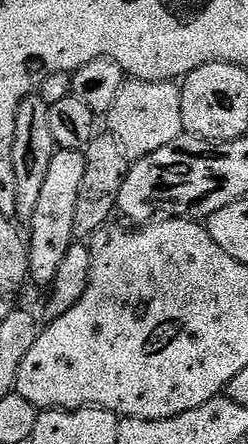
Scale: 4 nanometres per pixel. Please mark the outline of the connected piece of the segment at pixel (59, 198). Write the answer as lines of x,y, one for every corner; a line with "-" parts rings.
58,149
51,159
51,167
43,188
39,194
39,204
35,207
35,215
27,225
33,228
27,233
29,251
29,277
37,285
48,287
53,284
55,271
59,271
59,263
63,263
63,255
75,243
75,202
79,200
79,186
83,183
83,175
87,172
85,154
79,149

